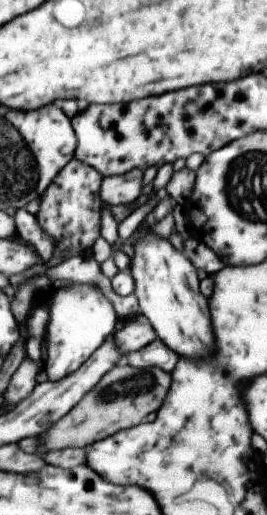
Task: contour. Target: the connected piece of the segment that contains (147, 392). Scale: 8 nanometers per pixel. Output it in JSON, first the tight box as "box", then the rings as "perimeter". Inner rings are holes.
{"box":[38,363,170,453],"perimeter":[[[118,363],[90,389],[74,407],[58,419],[46,433],[38,437],[38,453],[64,449],[64,447],[84,448],[88,443],[116,434],[118,431],[135,427],[146,415],[154,413],[170,386],[170,375],[156,367],[132,368]]]}

